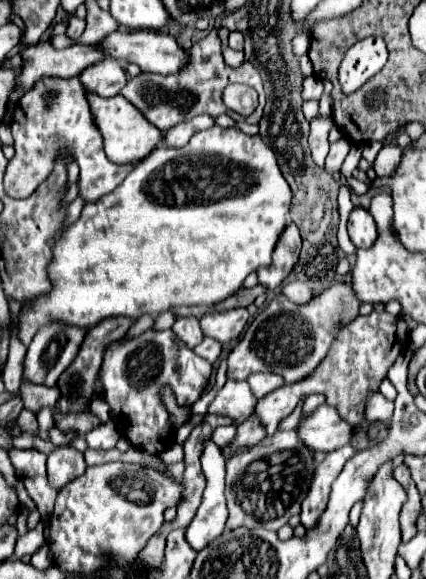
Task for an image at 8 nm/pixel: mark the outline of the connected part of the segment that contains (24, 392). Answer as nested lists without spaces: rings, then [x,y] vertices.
[[[22,377],[22,385],[20,385],[20,397],[24,399],[24,409],[30,409],[32,413],[36,413],[40,407],[48,405],[54,407],[56,399],[60,397],[60,389],[54,387],[40,387],[40,385],[30,385],[24,383]]]

